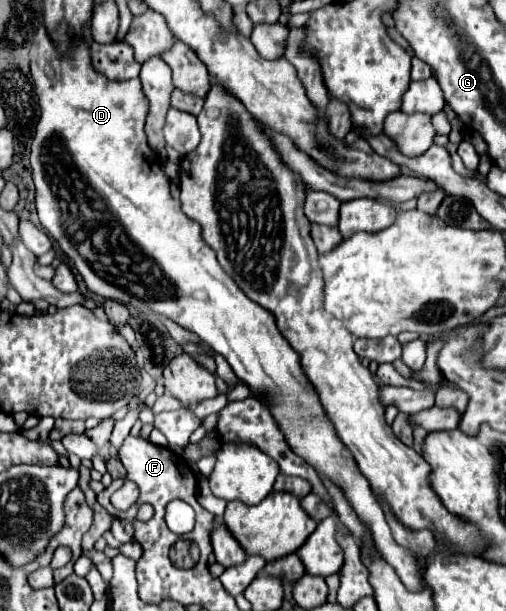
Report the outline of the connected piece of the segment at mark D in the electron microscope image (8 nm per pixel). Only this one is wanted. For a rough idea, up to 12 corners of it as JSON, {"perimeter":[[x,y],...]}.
{"perimeter":[[89,47],[29,57],[41,225],[87,289],[165,315],[265,393],[405,587],[369,481]]}

